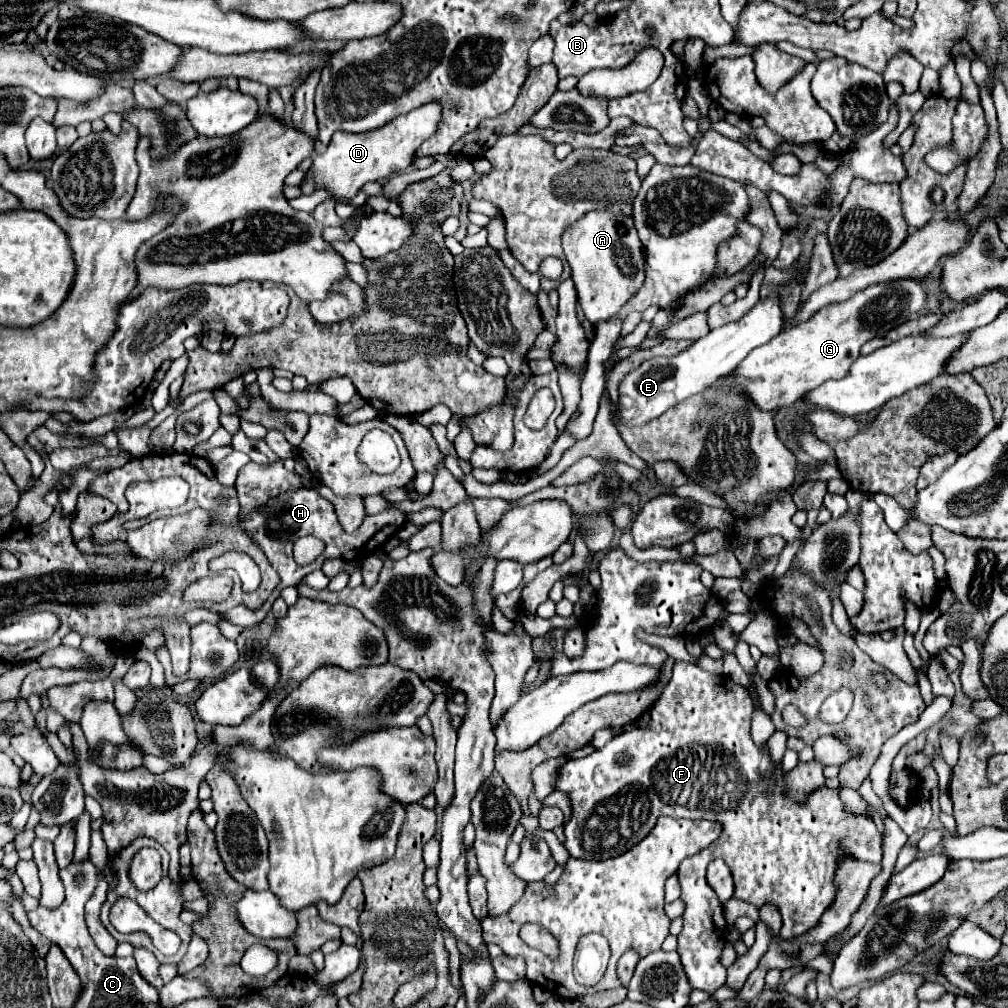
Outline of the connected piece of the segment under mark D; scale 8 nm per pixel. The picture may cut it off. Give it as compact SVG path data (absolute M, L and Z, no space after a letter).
M427 103L407 115L399 115L389 121L385 127L367 131L367 133L335 133L331 137L327 149L319 155L313 155L313 165L307 171L307 177L313 181L317 189L325 189L333 195L333 199L351 199L361 187L369 181L383 181L393 173L401 173L411 165L413 151L429 139L437 123L441 121L441 105Z

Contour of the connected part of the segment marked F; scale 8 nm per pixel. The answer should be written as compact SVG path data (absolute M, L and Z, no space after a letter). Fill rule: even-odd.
M675 663L671 683L663 689L661 697L659 697L659 699L655 701L655 705L649 709L649 715L651 715L649 723L645 723L645 725L641 725L641 727L637 725L637 727L633 727L633 729L627 729L627 731L615 735L603 749L593 751L589 757L569 759L569 761L561 767L561 771L557 773L555 789L569 795L569 799L571 799L571 811L573 811L569 823L565 825L565 837L567 837L565 847L567 847L567 851L569 851L569 855L571 855L571 857L577 857L577 859L611 859L611 857L617 857L617 855L629 851L633 845L637 845L645 835L649 835L649 831L655 827L655 823L657 823L657 819L659 819L659 815L661 815L663 805L667 805L669 799L671 799L671 805L675 805L675 819L711 819L711 821L717 821L717 823L721 825L721 835L717 837L717 841L713 841L713 843L711 843L709 847L705 847L701 853L697 853L697 855L685 859L685 861L679 865L679 871L677 871L679 885L681 885L681 901L685 903L683 931L681 931L681 935L677 937L677 951L679 951L679 955L681 955L681 963L683 963L683 967L685 967L685 973L687 973L691 985L693 985L695 989L703 989L703 991L707 991L707 993L715 993L721 985L725 985L725 979L727 979L727 969L725 969L725 967L721 965L721 961L719 961L721 951L723 951L723 945L725 945L727 922L724 918L723 907L721 907L719 899L715 897L713 889L711 889L711 887L707 885L707 881L705 881L705 869L707 869L707 865L709 865L713 859L723 859L723 861L729 865L729 869L731 869L731 873L733 873L733 877L735 877L735 893L737 893L739 899L743 899L743 901L747 901L747 903L751 903L751 905L755 905L755 907L761 907L761 905L765 905L765 903L773 903L773 905L779 907L779 911L781 911L781 915L783 915L783 927L781 927L783 947L785 947L785 949L793 949L787 941L791 941L793 937L799 937L799 935L803 935L805 931L813 929L813 927L819 923L821 915L823 915L823 913L831 907L831 903L835 901L835 891L837 891L837 889L835 889L833 877L835 877L835 869L837 869L837 857L839 857L841 853L851 853L851 855L853 855L855 859L859 859L859 861L879 863L879 861L881 861L881 855L883 855L883 851L881 851L881 833L877 831L877 827L875 827L875 823L873 823L873 819L871 819L869 815L865 815L865 813L863 813L863 815L853 815L853 813L847 813L847 811L845 811L845 805L843 805L843 801L839 799L839 789L829 789L827 785L823 785L823 787L811 791L803 803L797 803L797 801L793 801L791 797L785 795L785 781L783 781L783 779L785 779L785 773L783 773L783 769L781 769L781 763L773 763L773 761L771 761L767 745L759 749L759 747L753 743L753 739L751 739L753 701L751 701L751 697L749 697L749 691L745 691L741 685L733 683L727 675L707 673L707 671L703 671L703 669L699 669L697 665L691 665L691 663ZM771 779L775 779L775 785L769 789L769 781L771 781Z

